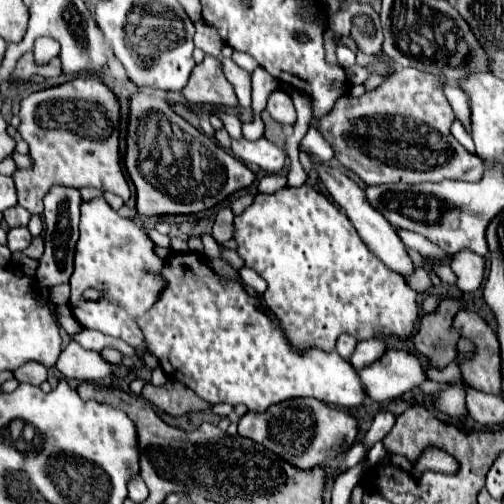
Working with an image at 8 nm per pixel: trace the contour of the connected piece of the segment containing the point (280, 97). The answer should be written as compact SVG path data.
M274 91L268 99L268 113L282 125L294 125L296 123L296 111L292 105L292 99L284 91Z

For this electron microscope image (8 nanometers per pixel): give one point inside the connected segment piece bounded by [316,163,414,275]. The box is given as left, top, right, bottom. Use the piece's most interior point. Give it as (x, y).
(378, 234)

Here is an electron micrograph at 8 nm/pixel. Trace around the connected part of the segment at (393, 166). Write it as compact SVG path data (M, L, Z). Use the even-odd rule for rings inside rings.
M400 69L390 79L386 79L378 89L364 93L362 97L344 95L336 101L330 115L320 121L320 131L326 141L334 147L336 159L350 171L354 171L366 185L384 185L384 183L426 183L426 181L480 181L486 169L486 163L468 153L450 133L454 121L452 107L448 105L442 85L444 77L422 73L416 69Z

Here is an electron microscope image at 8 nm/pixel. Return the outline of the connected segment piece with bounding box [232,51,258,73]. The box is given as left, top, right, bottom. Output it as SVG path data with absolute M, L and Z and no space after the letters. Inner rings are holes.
M234 51L234 53L232 53L232 61L234 61L238 67L242 67L244 71L248 71L248 73L252 73L252 71L258 67L258 63L256 63L250 55L244 55L244 53L240 53L240 51Z

